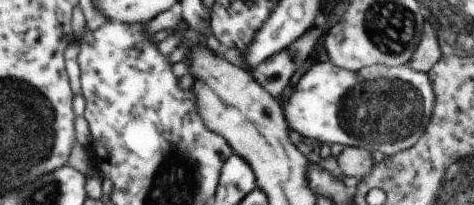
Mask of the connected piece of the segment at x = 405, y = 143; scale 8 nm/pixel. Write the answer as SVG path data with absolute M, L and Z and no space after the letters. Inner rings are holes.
M314 61L299 77L290 95L283 113L287 113L287 125L299 135L384 155L399 153L417 143L435 103L427 73L413 71L405 65L373 65L359 71L343 71L331 63Z

